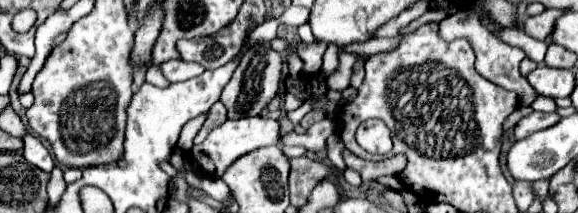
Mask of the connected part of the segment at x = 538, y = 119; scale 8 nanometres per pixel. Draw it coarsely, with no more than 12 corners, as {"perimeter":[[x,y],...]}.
{"perimeter":[[532,112],[514,128],[516,138],[554,126],[558,114]]}

